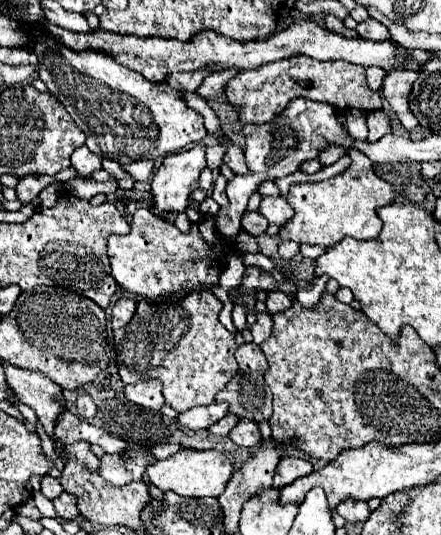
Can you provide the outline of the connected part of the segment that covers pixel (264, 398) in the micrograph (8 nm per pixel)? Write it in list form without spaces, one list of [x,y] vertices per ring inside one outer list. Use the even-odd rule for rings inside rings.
[[[261,373],[235,375],[223,391],[215,395],[217,403],[229,403],[229,413],[249,419],[265,421],[271,417],[271,391]]]

